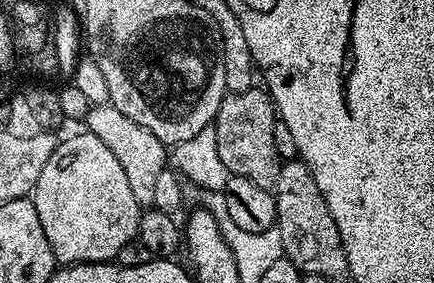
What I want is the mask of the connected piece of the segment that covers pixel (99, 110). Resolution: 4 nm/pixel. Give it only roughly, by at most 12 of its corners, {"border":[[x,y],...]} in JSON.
{"border":[[110,103],[89,110],[139,206],[169,165],[168,146]]}

